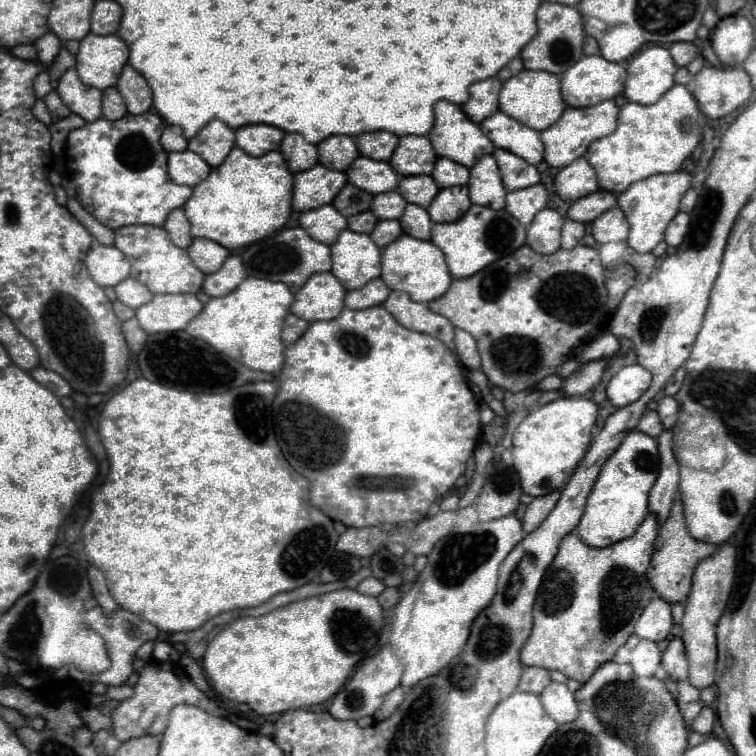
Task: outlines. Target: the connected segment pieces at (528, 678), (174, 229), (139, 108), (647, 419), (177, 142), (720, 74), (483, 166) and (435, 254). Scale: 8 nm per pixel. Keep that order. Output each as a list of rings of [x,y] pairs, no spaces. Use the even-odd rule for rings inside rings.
[[[532,666],[532,668],[524,670],[524,674],[520,678],[520,684],[518,684],[518,690],[520,692],[530,692],[530,694],[540,694],[548,684],[550,684],[548,670]]]
[[[182,208],[172,210],[172,212],[168,214],[164,228],[166,228],[166,232],[170,234],[170,238],[172,238],[172,242],[174,242],[176,246],[180,246],[180,248],[188,248],[188,246],[192,244],[190,222],[188,222],[188,218],[186,218],[186,214],[184,214]]]
[[[124,66],[116,88],[120,90],[130,114],[144,114],[152,108],[152,90],[146,78],[142,78],[142,74],[138,74],[132,66]]]
[[[646,412],[646,414],[642,416],[642,420],[638,422],[638,428],[636,428],[636,430],[638,430],[638,432],[644,432],[644,434],[648,434],[648,436],[652,436],[652,438],[658,438],[664,428],[662,428],[660,418],[658,418],[656,412]]]
[[[166,126],[160,142],[162,142],[166,152],[182,152],[188,146],[186,138],[182,136],[182,128],[180,126]]]
[[[704,66],[694,76],[692,94],[698,102],[698,110],[716,120],[740,108],[750,98],[752,86],[742,68],[718,70],[714,66]]]
[[[490,154],[482,156],[476,162],[476,166],[470,168],[468,190],[470,190],[472,204],[490,206],[494,210],[504,208],[506,188],[502,184],[502,178],[500,178],[500,172],[498,172],[494,156],[490,156]]]
[[[402,234],[400,238],[396,238],[390,246],[382,250],[382,276],[380,278],[386,282],[390,290],[402,290],[410,294],[414,302],[424,302],[424,304],[432,302],[434,298],[440,298],[452,282],[442,250],[428,240],[410,238],[408,234]]]

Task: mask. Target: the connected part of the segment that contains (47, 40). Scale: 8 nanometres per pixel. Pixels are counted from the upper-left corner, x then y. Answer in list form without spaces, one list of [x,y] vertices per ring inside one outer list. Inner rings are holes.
[[[52,32],[44,34],[42,38],[38,38],[38,40],[34,42],[34,48],[36,48],[36,52],[38,52],[38,60],[40,60],[44,66],[50,66],[52,60],[56,58],[58,50],[60,50],[60,44],[62,44],[60,38],[58,38],[56,34],[52,34]]]

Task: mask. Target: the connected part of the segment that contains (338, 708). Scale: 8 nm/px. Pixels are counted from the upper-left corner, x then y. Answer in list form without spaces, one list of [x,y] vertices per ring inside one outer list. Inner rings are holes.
[[[388,644],[382,646],[372,658],[368,658],[362,666],[356,668],[356,672],[348,680],[348,684],[332,698],[330,714],[334,718],[340,718],[340,720],[358,720],[358,718],[364,718],[364,716],[372,716],[382,706],[384,696],[400,684],[402,674],[404,674],[402,664],[396,658],[392,646],[388,646]]]

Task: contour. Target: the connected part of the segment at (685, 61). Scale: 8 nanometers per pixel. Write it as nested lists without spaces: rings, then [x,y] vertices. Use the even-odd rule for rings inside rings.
[[[674,42],[668,50],[670,50],[672,60],[678,68],[688,66],[698,56],[698,46],[692,44],[692,42]]]

